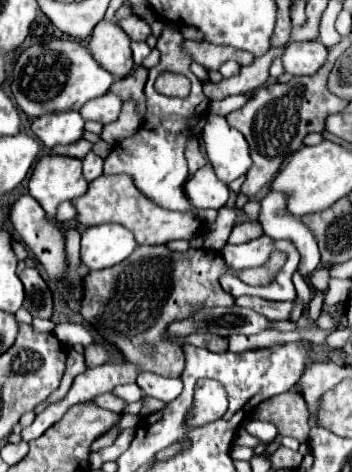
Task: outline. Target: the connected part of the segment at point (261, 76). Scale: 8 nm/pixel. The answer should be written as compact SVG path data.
M271 49L267 55L257 57L253 65L249 67L241 67L241 73L229 79L223 79L219 83L211 83L205 81L205 95L209 99L225 99L229 95L239 95L239 93L253 93L257 87L265 85L265 81L269 79L269 65L275 57L281 57L283 49Z

